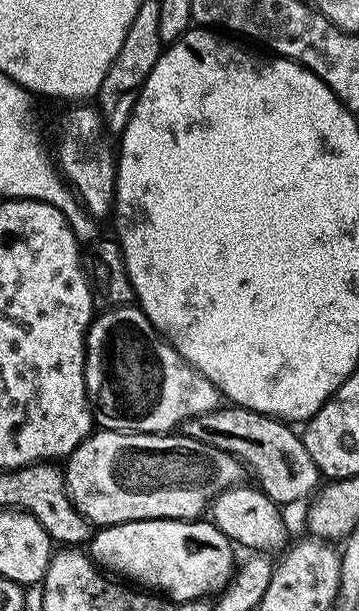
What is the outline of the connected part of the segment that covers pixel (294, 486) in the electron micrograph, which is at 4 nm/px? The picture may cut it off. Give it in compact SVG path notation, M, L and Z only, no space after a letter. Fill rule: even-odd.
M228 404L210 413L190 418L184 422L182 432L202 440L219 450L235 455L254 472L259 489L273 502L286 506L290 502L305 501L313 495L322 482L322 475L313 457L306 451L301 435L281 419L254 412L244 406Z

